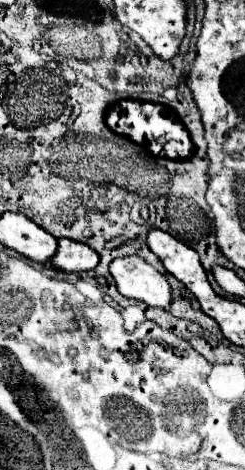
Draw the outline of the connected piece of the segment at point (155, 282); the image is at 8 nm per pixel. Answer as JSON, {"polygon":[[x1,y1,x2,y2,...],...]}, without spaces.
{"polygon":[[119,257,109,265,109,271,123,297,139,299,165,311,171,309,171,285,163,273,145,263,141,257]]}

